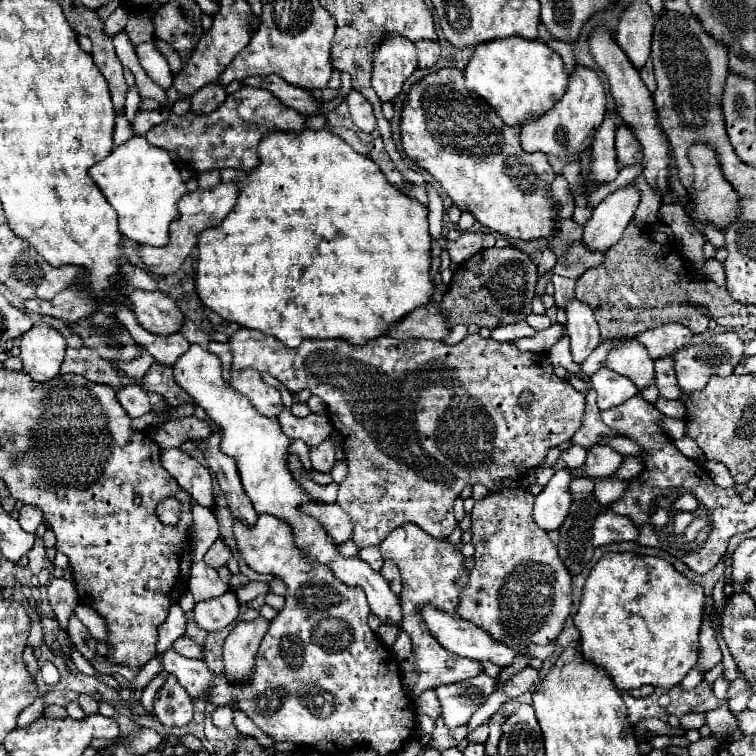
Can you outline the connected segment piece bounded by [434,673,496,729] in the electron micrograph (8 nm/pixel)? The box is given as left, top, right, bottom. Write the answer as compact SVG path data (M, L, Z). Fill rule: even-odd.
M486 673L472 677L470 681L440 685L436 687L436 695L442 705L442 717L450 729L466 725L470 717L476 713L480 703L484 703L496 687L496 679Z

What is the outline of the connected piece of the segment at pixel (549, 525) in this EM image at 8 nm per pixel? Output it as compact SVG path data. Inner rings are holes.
M564 467L554 473L554 477L544 485L540 495L536 495L534 501L534 521L546 529L558 529L562 521L566 519L566 513L570 509L572 493L570 493L570 483L576 479L574 469Z

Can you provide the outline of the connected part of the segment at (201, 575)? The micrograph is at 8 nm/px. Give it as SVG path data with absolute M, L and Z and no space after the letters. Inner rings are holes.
M194 563L190 569L188 589L194 595L194 601L212 599L224 595L230 588L224 581L218 579L218 573L204 563Z

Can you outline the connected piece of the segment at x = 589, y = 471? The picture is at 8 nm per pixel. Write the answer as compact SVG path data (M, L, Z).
M594 445L588 449L588 457L586 463L580 467L580 471L588 477L608 477L610 473L614 473L622 463L622 455L616 453L610 447L602 447L602 445Z

